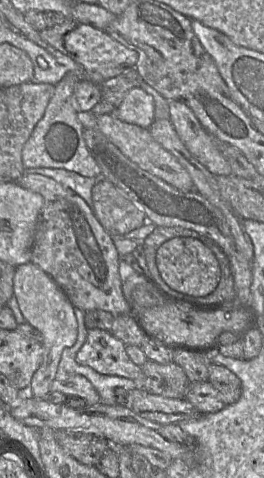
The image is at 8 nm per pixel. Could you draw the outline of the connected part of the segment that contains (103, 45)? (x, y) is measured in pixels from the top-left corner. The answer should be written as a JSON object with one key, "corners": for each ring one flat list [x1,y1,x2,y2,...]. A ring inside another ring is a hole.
{"corners":[[74,20,46,28,39,32,49,45,73,59,84,71,82,79,102,82,134,68,138,59,135,50,129,49,113,39,105,30,97,29]]}

